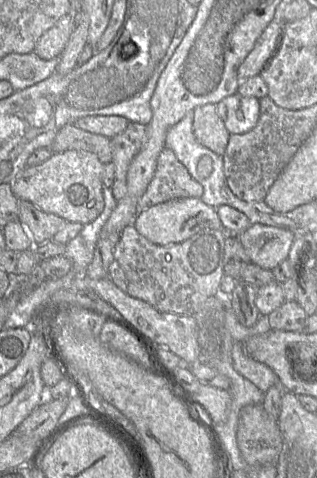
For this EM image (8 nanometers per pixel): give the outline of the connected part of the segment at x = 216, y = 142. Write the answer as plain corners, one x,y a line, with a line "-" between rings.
216,104
196,107
193,111
193,134
202,146
222,157
229,132
217,113

